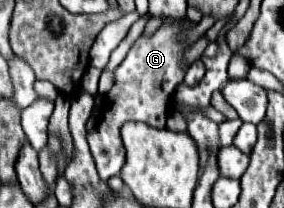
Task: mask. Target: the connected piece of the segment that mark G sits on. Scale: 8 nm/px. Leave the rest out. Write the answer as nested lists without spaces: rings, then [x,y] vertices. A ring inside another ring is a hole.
[[[168,21],[152,35],[142,33],[130,47],[122,65],[114,71],[114,85],[104,97],[102,115],[96,127],[86,135],[102,181],[108,181],[110,177],[118,175],[124,165],[124,145],[120,139],[120,127],[126,121],[142,121],[152,127],[164,129],[174,89],[184,81],[186,75],[184,53],[192,47],[192,43],[182,41],[184,33],[186,25],[182,25],[182,21]]]

